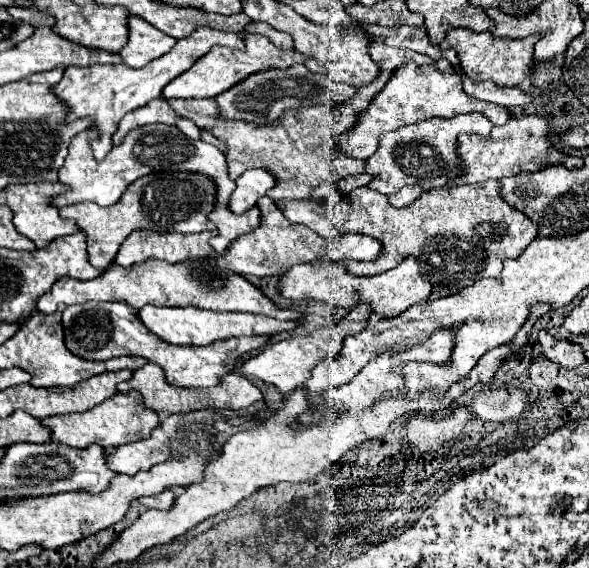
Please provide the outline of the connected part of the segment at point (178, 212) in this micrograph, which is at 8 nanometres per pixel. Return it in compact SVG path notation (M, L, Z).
M163 172L149 174L135 180L119 198L117 204L101 208L97 204L75 204L59 208L63 218L71 218L87 234L89 262L95 268L107 268L115 262L115 254L123 240L135 228L149 228L155 232L203 232L215 230L207 214L215 208L215 184L205 174Z

